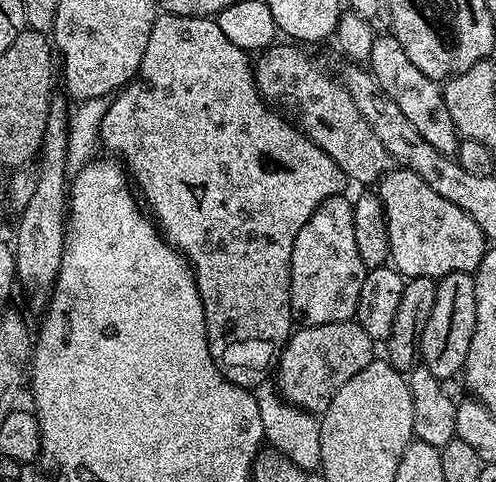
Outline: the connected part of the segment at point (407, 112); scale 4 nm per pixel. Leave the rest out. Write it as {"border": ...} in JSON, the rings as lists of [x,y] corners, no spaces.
{"border":[[[377,35],[371,46],[367,65],[369,72],[378,82],[379,88],[388,98],[397,103],[398,110],[401,110],[402,114],[409,119],[419,136],[426,139],[430,146],[434,146],[444,156],[453,157],[459,148],[460,138],[453,126],[453,118],[450,117],[446,108],[443,89],[437,81],[422,74],[414,62],[410,62],[406,50],[402,50],[401,43],[398,42],[396,36]]]}

